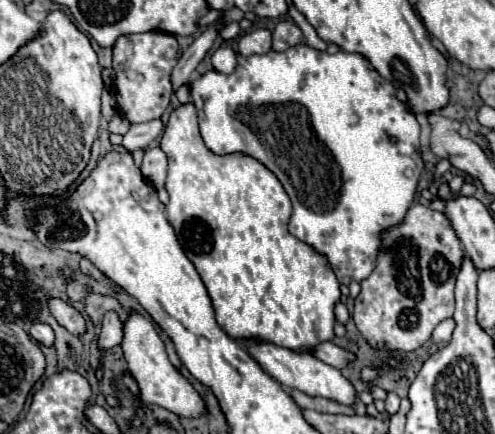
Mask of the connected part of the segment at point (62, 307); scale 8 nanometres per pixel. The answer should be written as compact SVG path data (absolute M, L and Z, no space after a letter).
M49 300L49 310L57 318L57 322L61 326L65 326L71 334L83 334L85 332L83 316L77 310L69 308L69 304L65 304L63 300Z

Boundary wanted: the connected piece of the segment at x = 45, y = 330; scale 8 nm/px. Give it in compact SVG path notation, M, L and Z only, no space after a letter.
M33 324L29 334L31 334L33 340L37 340L43 346L53 346L53 342L55 342L55 334L49 328L49 324Z

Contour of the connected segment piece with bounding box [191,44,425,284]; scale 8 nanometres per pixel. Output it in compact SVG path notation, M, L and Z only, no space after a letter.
M299 44L285 52L271 50L249 58L239 56L233 74L209 70L191 82L193 104L205 144L215 154L241 152L253 156L279 178L293 202L289 232L327 256L341 284L349 284L349 280L361 282L373 272L373 264L377 264L377 236L381 236L381 228L399 224L405 218L425 166L419 148L419 122L407 104L397 100L395 92L397 88L385 80L363 54L343 50L327 54L307 44Z

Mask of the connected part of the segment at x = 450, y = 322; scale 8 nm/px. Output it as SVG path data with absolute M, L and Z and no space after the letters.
M453 318L443 320L443 322L435 328L435 332L433 332L433 340L435 340L437 344L447 344L447 342L449 342L449 336L453 334L453 328L455 328L455 320L453 320Z

